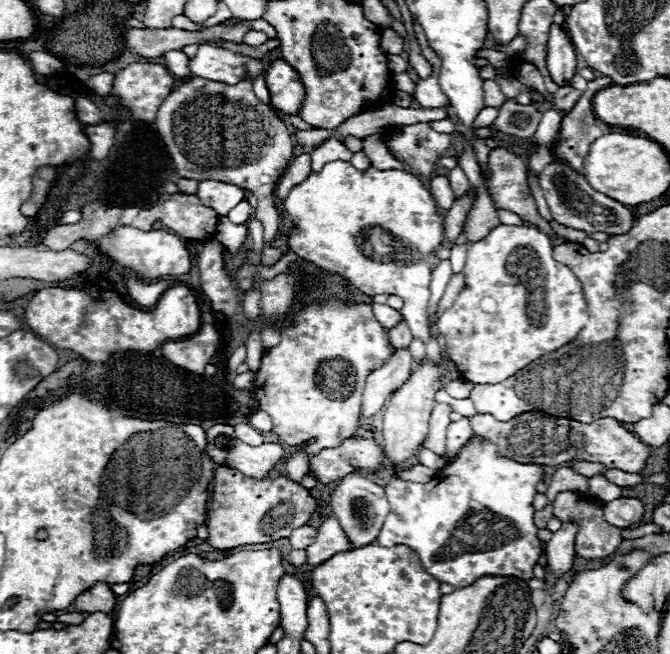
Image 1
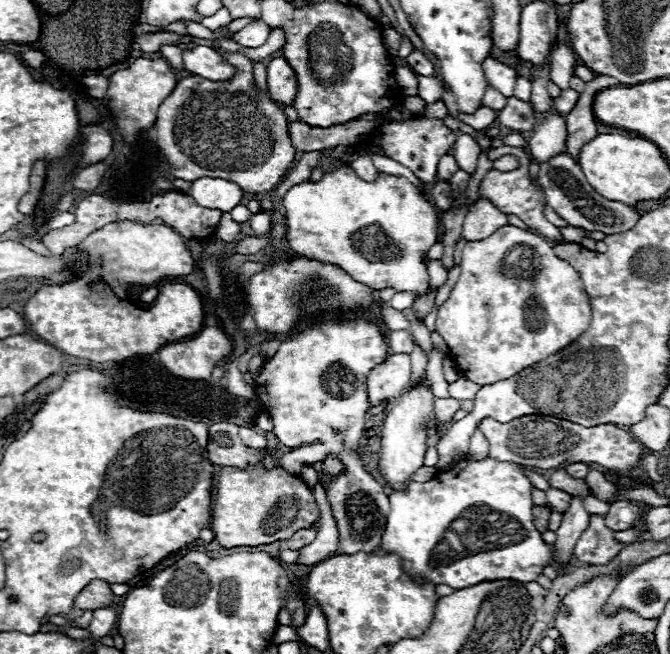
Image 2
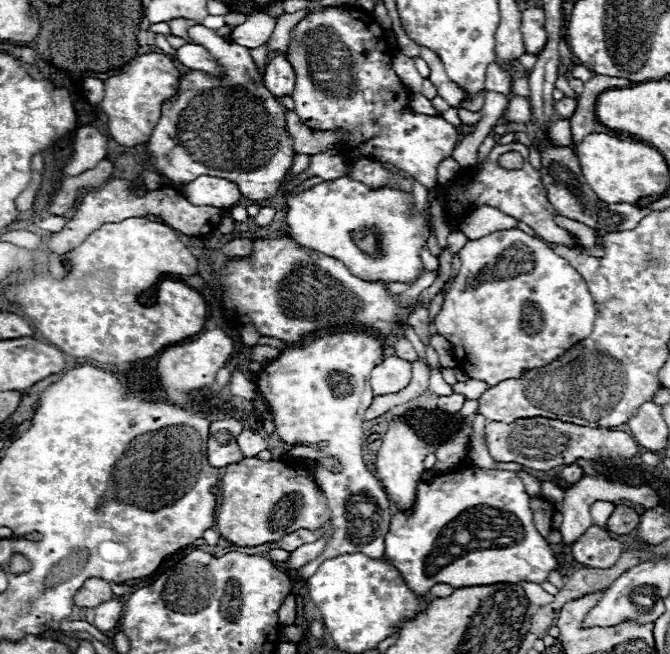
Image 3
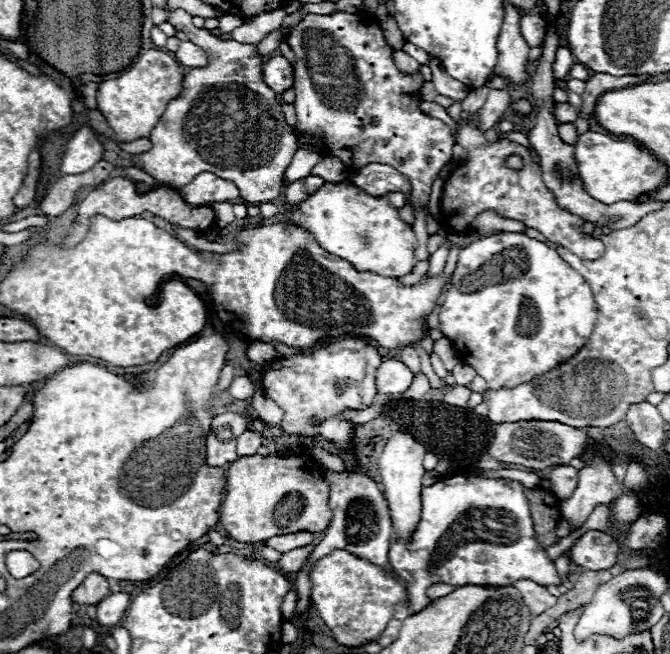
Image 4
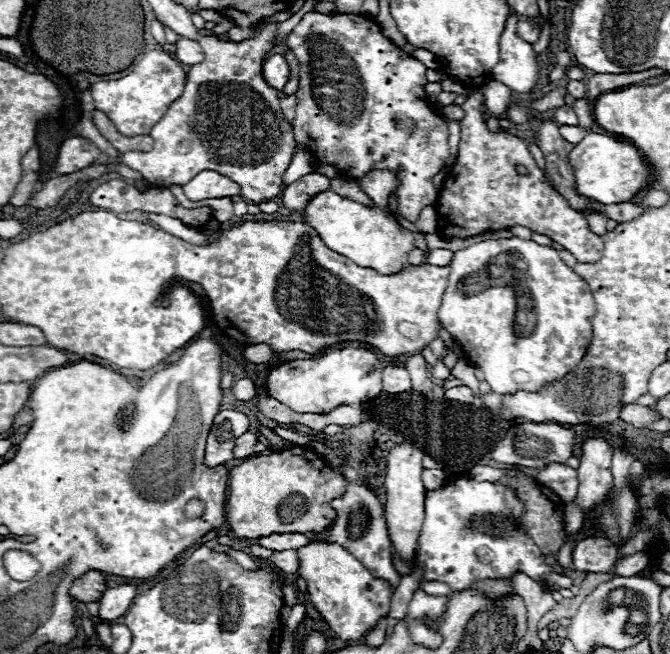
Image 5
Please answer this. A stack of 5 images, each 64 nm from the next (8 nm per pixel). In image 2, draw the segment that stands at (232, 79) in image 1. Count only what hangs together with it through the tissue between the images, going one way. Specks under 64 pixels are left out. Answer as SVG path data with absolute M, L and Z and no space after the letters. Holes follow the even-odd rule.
M196 46L194 50L184 50L184 64L190 74L214 82L232 80L232 76L236 74L236 68L230 66L218 50L208 46Z

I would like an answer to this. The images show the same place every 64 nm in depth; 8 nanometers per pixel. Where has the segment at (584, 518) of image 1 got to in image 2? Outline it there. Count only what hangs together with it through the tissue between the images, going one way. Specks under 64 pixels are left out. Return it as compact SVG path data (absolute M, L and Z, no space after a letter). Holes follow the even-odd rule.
M548 488L546 490L546 496L548 496L548 508L552 508L552 512L562 512L562 510L568 510L570 508L572 494L562 492L562 490ZM590 514L590 524L574 546L574 556L586 564L606 564L624 548L614 538L614 530L604 524L604 518Z

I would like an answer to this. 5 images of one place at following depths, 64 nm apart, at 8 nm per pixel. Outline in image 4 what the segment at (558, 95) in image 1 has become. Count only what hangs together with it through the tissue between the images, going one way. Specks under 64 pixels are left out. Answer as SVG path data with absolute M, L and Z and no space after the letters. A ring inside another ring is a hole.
M558 102L558 104L554 104L554 116L558 122L574 122L576 108L570 102Z

